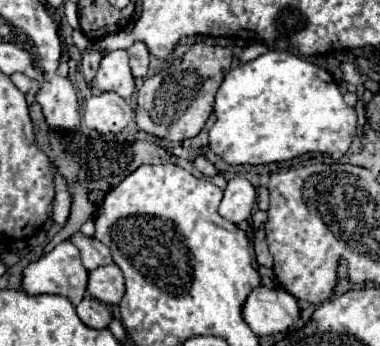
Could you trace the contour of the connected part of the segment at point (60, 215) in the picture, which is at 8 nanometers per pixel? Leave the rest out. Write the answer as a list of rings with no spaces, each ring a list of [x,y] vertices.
[[[55,173],[55,189],[57,189],[57,205],[53,209],[53,219],[57,225],[63,225],[67,223],[67,217],[69,217],[69,191],[67,191],[67,185],[63,181],[63,177],[59,173]]]

